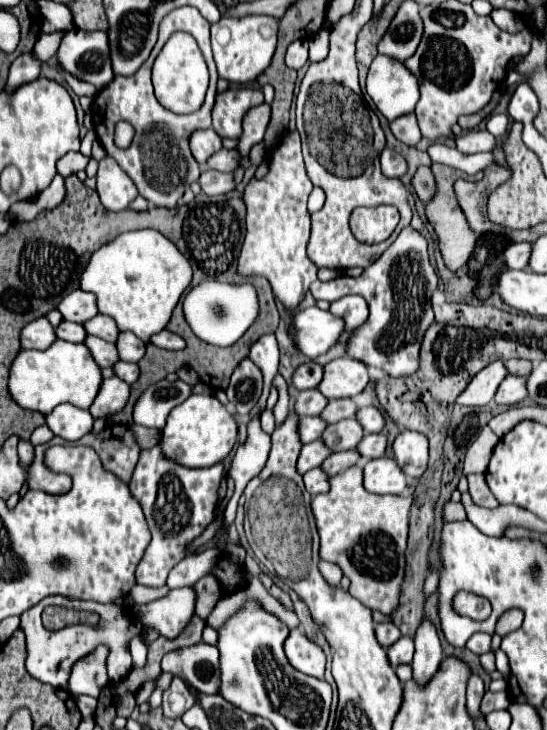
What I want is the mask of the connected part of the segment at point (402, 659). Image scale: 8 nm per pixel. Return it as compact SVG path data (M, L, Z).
M400 637L394 645L388 647L386 655L388 655L388 661L392 667L398 667L402 663L410 663L412 655L414 655L414 641L410 637Z

